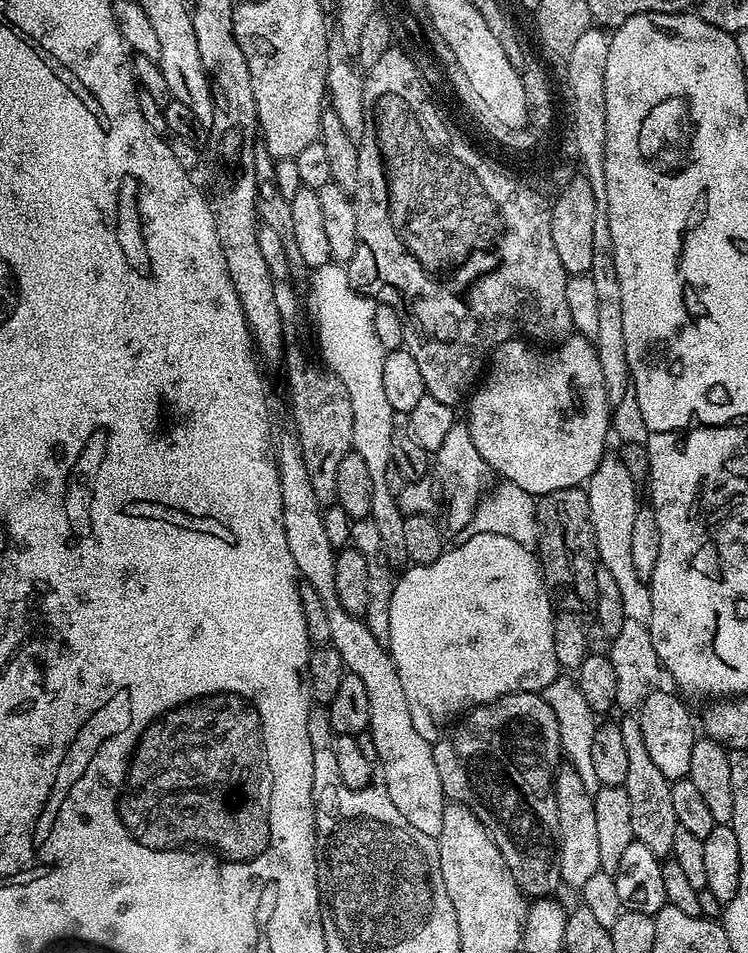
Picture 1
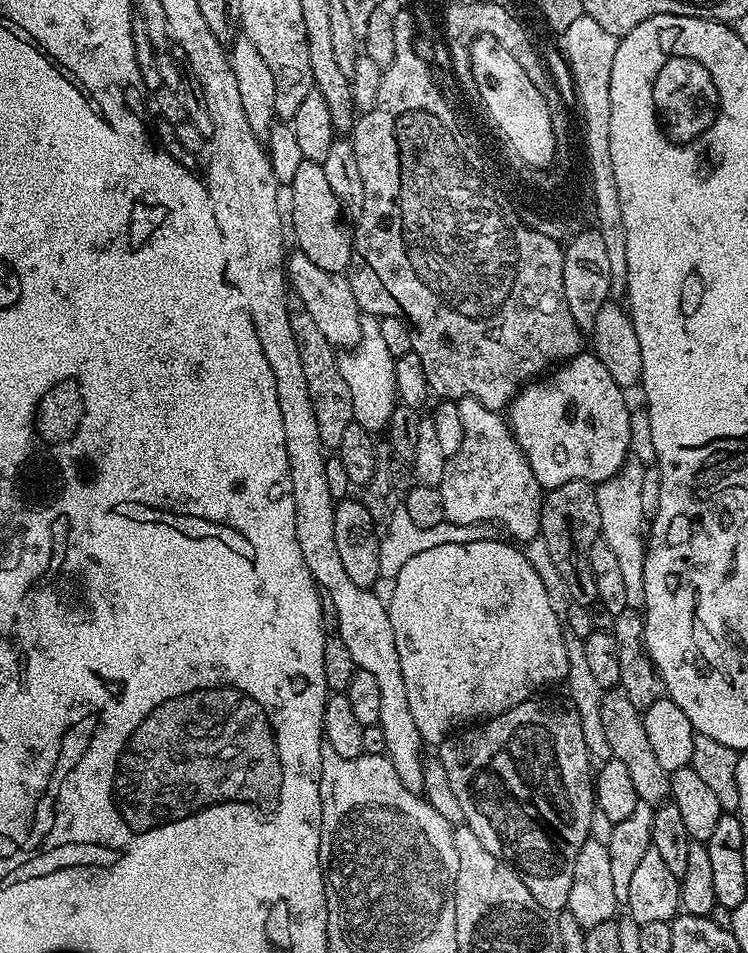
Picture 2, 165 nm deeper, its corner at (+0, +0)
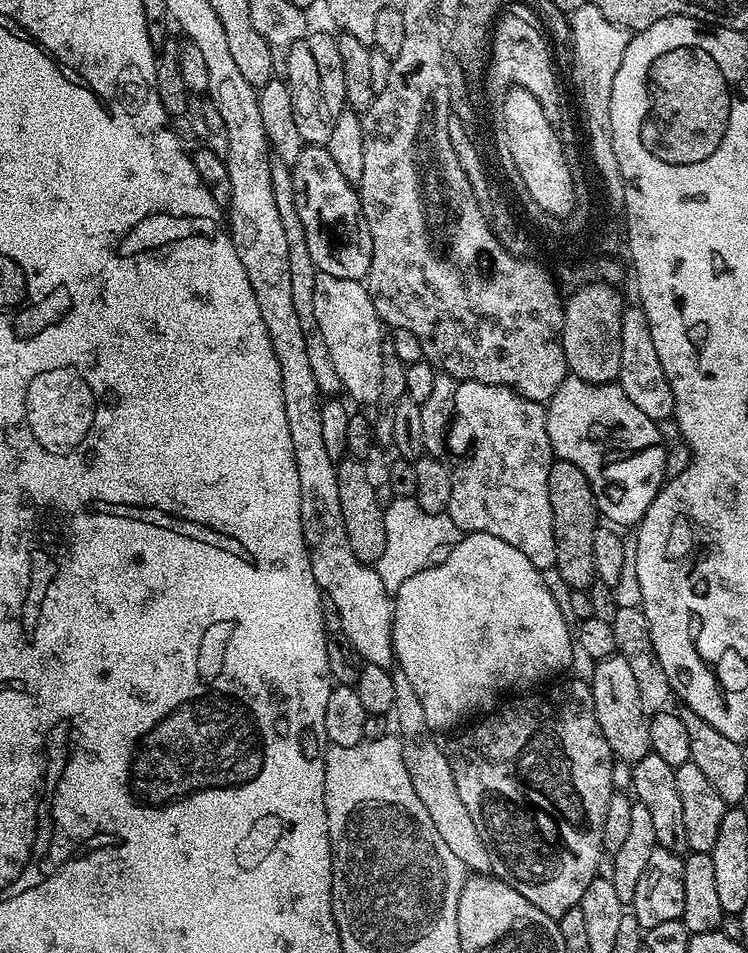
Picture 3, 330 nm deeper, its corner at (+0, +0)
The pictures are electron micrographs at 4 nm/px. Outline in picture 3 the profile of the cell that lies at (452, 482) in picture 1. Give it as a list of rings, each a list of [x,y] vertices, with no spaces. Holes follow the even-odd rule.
[[[461,380],[454,394],[456,416],[469,429],[484,428],[474,440],[470,455],[463,461],[460,469],[452,472],[450,502],[446,513],[453,519],[461,533],[481,532],[494,534],[502,542],[510,542],[534,566],[541,570],[551,569],[556,563],[556,531],[554,530],[554,510],[550,510],[550,466],[554,453],[550,438],[546,434],[546,408],[544,404],[534,402],[513,388],[501,384],[487,384],[477,380]]]

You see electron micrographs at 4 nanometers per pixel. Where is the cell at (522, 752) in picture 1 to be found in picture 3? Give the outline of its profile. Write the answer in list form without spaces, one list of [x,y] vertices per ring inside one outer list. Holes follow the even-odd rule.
[[[569,678],[570,680],[561,679],[561,684],[553,683],[549,692],[544,692],[541,696],[528,696],[532,694],[524,694],[521,700],[516,700],[513,704],[508,704],[501,710],[497,716],[488,716],[481,724],[473,726],[469,732],[464,732],[452,745],[447,745],[448,761],[450,762],[450,770],[454,770],[454,786],[458,786],[458,795],[462,798],[462,803],[466,806],[466,810],[470,810],[470,818],[474,818],[474,826],[478,826],[478,834],[482,834],[482,842],[486,842],[486,850],[492,859],[492,872],[497,880],[505,880],[511,888],[518,890],[518,894],[522,894],[522,898],[526,898],[526,902],[534,902],[534,906],[538,906],[538,910],[542,910],[542,914],[550,914],[551,916],[560,917],[566,914],[566,910],[577,907],[582,898],[582,894],[586,894],[586,886],[590,886],[592,880],[597,879],[596,871],[598,870],[598,860],[601,853],[604,852],[604,843],[602,842],[602,826],[606,823],[606,806],[610,806],[610,798],[614,791],[611,782],[611,768],[614,763],[614,757],[610,750],[610,742],[606,742],[606,738],[602,735],[602,726],[598,726],[598,714],[594,714],[594,694],[592,693],[591,683],[587,679]]]

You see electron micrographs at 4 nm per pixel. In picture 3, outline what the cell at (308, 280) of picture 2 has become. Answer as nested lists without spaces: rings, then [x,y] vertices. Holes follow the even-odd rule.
[[[316,273],[314,282],[314,322],[322,330],[324,345],[328,347],[330,362],[334,362],[334,371],[342,378],[342,386],[347,395],[352,395],[360,404],[372,404],[381,399],[382,392],[382,344],[386,337],[386,328],[380,315],[374,310],[367,287],[359,280],[334,278],[334,274]]]

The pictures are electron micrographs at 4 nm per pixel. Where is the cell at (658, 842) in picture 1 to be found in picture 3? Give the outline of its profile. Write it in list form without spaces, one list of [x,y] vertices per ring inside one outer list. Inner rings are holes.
[[[619,654],[595,661],[596,668],[590,679],[594,694],[594,714],[598,714],[598,726],[602,726],[602,735],[610,742],[610,750],[617,761],[625,764],[637,764],[652,751],[650,746],[650,716],[642,710],[638,698],[638,682],[630,671],[630,662]]]

